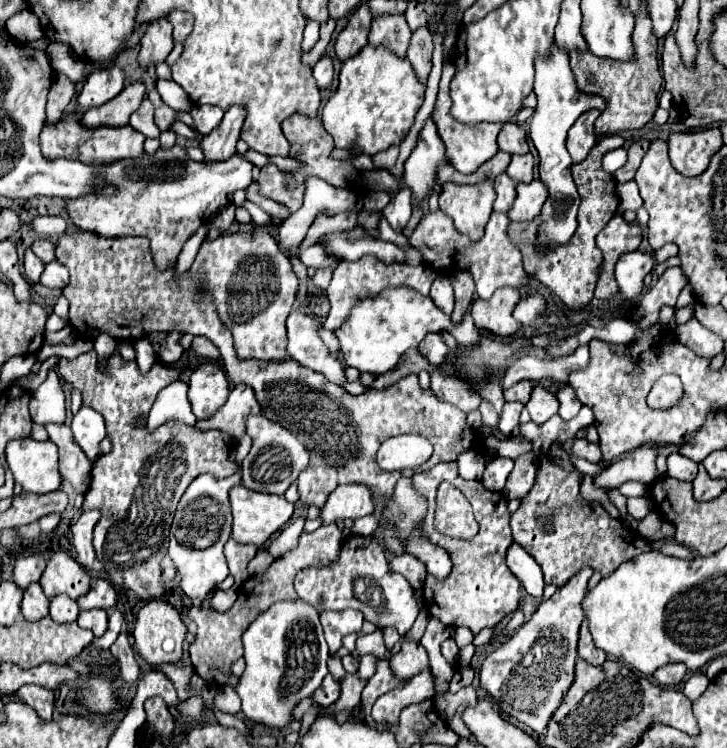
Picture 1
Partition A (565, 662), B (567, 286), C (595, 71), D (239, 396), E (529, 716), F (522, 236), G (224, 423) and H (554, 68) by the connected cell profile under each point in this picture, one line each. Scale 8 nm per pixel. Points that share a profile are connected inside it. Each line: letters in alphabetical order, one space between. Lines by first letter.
A E
B F
C
D G
H

